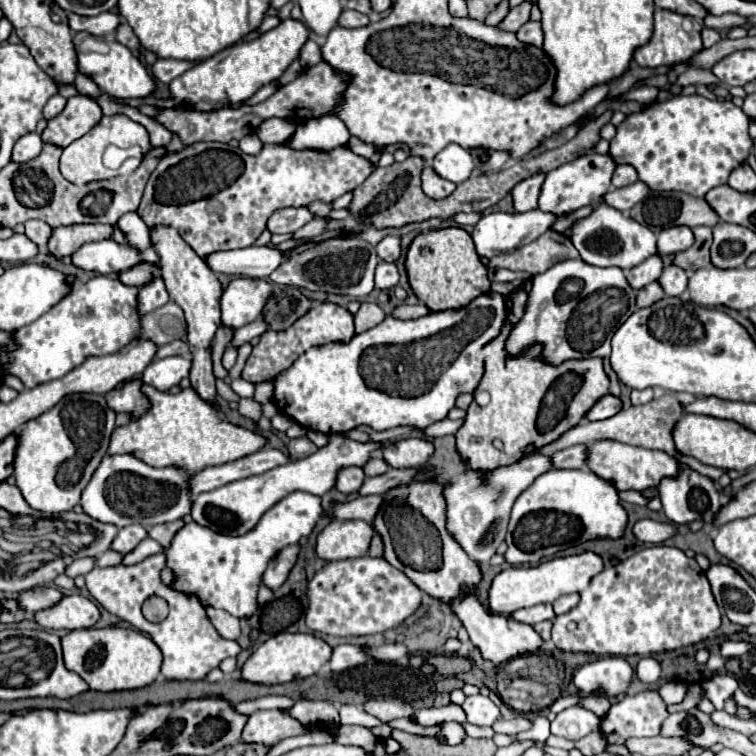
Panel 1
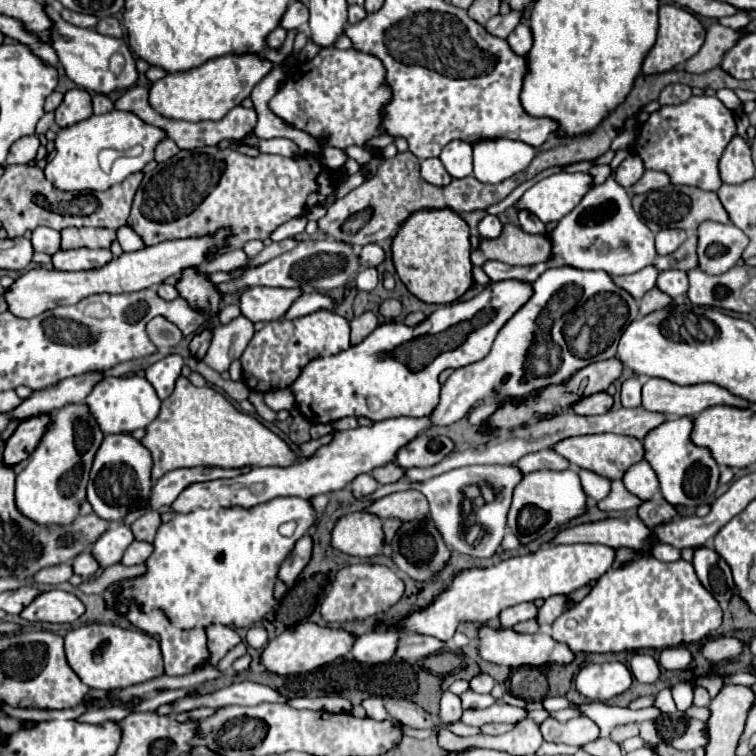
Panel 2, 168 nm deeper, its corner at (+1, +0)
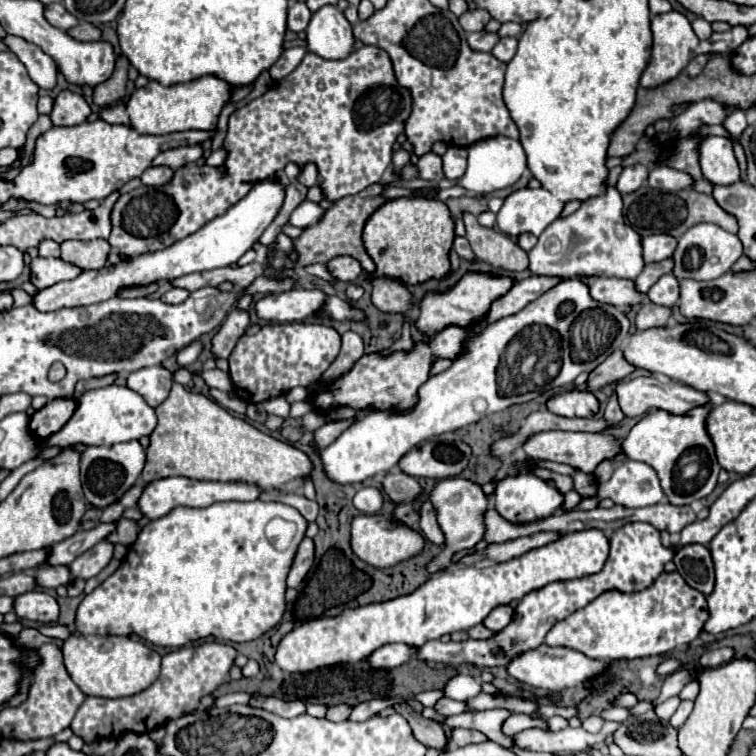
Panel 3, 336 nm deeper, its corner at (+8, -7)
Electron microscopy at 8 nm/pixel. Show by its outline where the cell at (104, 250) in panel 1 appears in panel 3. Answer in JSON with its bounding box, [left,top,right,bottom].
[31,257,81,289]

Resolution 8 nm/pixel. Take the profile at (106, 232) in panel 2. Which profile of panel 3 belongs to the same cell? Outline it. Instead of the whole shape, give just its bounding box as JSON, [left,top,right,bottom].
[61,239,109,269]

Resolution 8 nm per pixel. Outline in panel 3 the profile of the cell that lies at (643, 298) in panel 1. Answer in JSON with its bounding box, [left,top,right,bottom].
[635,301,671,329]

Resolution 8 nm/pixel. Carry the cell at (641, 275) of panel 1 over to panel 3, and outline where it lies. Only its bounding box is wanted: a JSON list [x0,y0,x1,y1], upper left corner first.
[591,277,647,307]

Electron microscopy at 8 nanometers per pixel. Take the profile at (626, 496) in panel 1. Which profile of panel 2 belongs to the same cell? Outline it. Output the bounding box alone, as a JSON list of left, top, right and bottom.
[578,468,610,502]

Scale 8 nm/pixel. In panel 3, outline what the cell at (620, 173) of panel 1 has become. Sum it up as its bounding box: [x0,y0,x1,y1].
[617,165,649,195]

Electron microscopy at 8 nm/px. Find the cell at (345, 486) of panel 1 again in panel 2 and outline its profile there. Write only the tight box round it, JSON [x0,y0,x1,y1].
[350,474,378,498]

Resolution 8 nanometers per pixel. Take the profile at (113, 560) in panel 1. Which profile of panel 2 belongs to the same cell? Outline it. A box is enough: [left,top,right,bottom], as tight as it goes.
[72,552,98,578]

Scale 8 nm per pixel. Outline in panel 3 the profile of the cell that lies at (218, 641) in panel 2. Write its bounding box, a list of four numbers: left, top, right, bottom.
[71,641,235,743]

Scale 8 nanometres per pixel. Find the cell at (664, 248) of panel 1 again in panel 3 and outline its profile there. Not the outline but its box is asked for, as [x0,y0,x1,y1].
[643,235,677,263]

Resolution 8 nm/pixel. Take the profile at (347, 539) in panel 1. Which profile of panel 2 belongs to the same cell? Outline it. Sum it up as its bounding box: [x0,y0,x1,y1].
[332,512,384,558]

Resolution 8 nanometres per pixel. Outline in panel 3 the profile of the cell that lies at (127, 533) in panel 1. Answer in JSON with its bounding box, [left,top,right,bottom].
[69,539,115,579]

